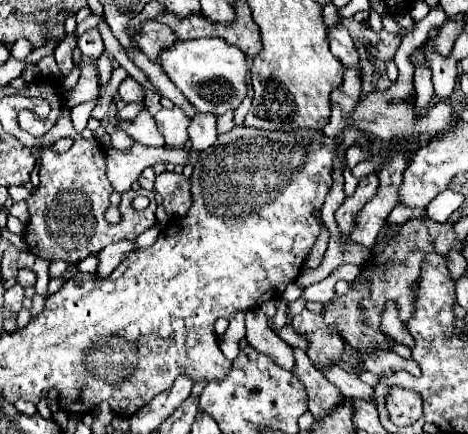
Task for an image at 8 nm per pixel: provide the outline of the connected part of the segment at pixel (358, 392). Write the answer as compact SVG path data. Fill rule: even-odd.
M335 366L333 370L327 370L327 372L323 372L323 374L325 374L337 388L341 388L343 396L347 396L347 398L363 398L363 400L375 402L375 390L373 390L373 386L361 382L357 374L349 374L349 372L343 370L341 366Z

